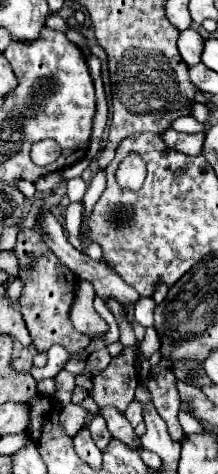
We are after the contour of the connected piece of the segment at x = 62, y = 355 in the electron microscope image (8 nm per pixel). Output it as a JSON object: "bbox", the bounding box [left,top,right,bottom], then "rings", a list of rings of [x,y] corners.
{"bbox":[31,345,70,382],"rings":[[[54,345],[49,349],[49,360],[42,368],[32,366],[31,375],[38,382],[42,379],[53,378],[63,368],[69,359],[70,354],[60,345]]]}

